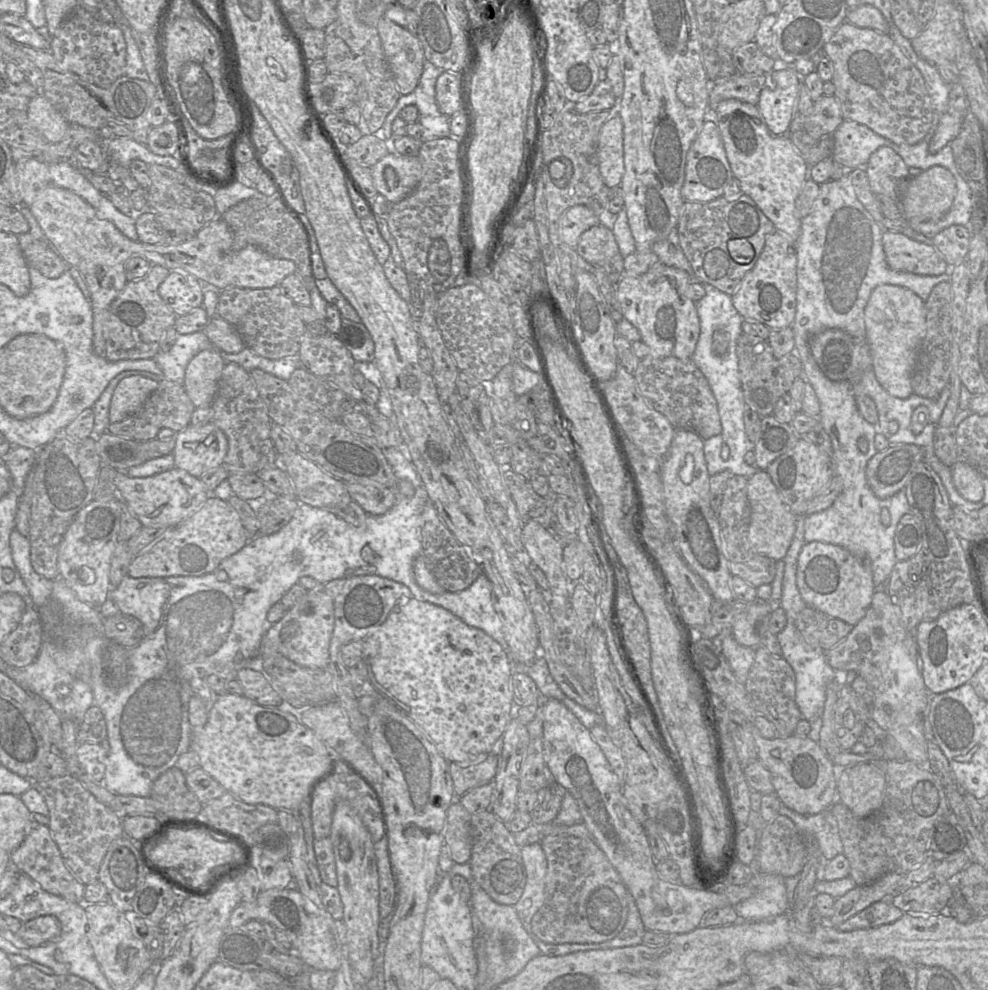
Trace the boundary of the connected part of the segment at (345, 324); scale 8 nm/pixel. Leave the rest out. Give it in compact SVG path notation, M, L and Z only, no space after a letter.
M342 318L337 337L343 342L356 362L373 362L375 344L362 322Z

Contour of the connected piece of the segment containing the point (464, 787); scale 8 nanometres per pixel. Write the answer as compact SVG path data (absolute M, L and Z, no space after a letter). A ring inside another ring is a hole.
M488 755L475 765L449 763L455 798L460 798L470 789L492 782L498 765L498 756Z

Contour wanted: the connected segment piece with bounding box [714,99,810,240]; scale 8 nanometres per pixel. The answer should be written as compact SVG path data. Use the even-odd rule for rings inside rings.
M736 99L723 100L714 107L714 120L720 131L733 177L774 224L776 231L797 240L802 220L798 217L798 196L809 179L809 165L787 135L773 135L756 105Z

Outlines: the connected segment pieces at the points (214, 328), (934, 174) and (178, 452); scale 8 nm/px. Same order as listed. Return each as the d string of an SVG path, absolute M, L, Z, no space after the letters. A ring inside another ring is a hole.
M219 316L209 319L203 332L217 350L236 354L246 347L236 328Z
M933 166L910 178L901 200L904 218L908 221L938 221L951 208L956 195L956 183L951 172Z
M214 423L189 425L174 438L175 447L171 453L174 457L174 468L200 478L208 471L223 465L228 451L228 440Z

